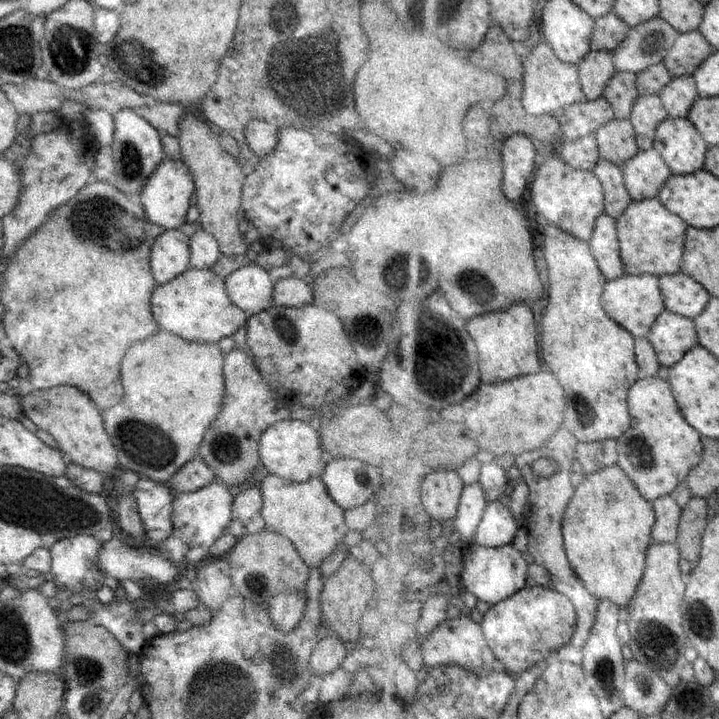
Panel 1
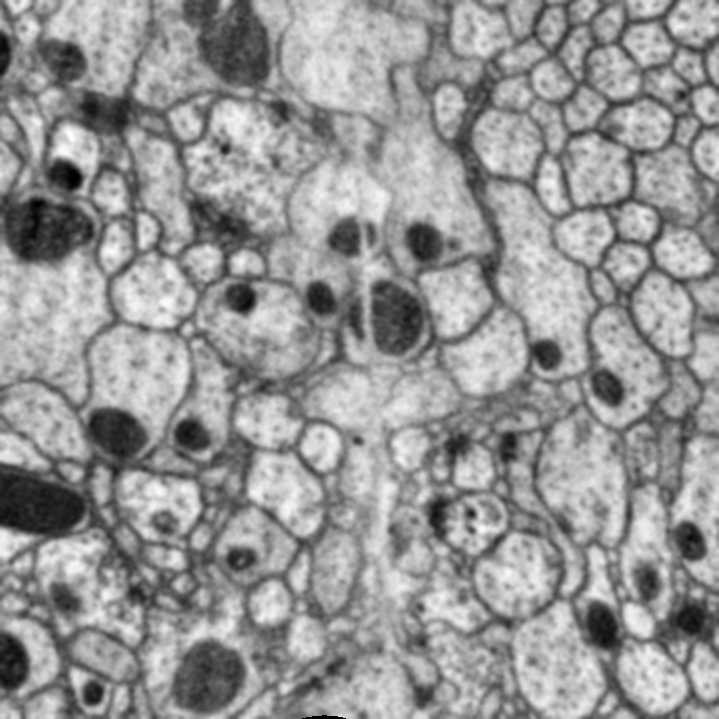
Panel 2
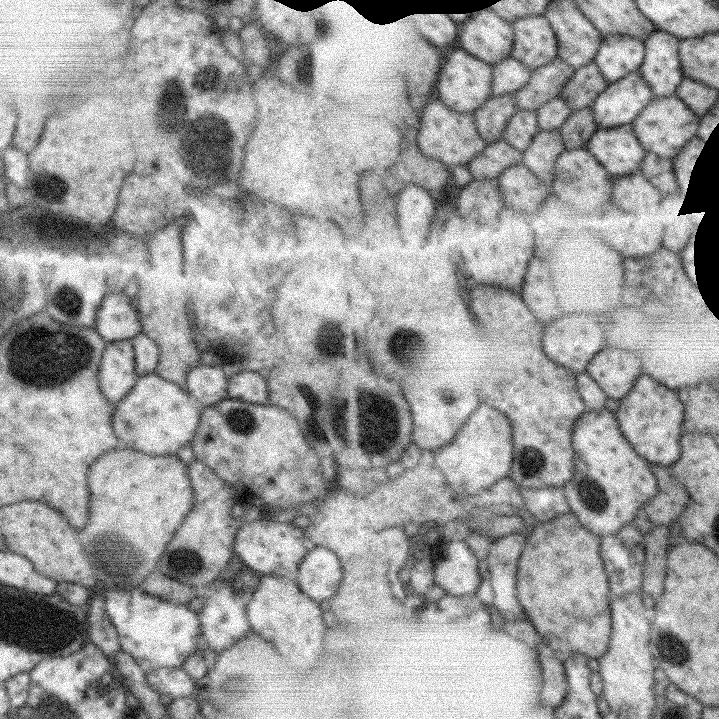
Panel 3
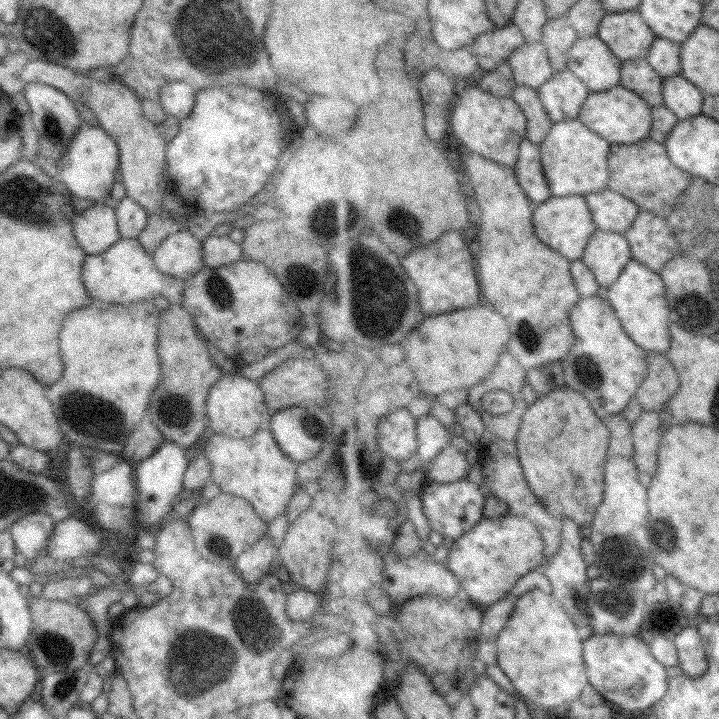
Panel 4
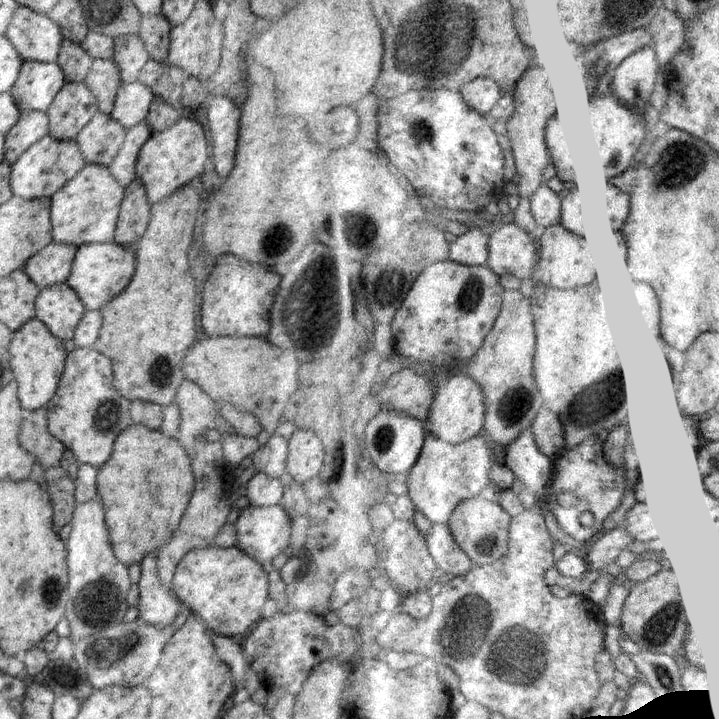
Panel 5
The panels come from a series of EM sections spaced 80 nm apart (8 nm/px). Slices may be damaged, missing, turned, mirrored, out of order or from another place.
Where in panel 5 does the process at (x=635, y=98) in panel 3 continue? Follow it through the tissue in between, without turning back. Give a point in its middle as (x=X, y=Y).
(x=33, y=38)

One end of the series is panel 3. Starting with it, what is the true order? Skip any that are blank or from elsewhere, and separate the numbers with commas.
3, 2, 1, 4, 5

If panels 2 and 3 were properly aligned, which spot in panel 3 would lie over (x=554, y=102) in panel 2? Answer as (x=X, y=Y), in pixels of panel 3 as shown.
(x=520, y=208)

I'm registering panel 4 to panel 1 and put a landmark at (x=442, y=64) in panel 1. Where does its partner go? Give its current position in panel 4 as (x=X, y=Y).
(x=349, y=10)

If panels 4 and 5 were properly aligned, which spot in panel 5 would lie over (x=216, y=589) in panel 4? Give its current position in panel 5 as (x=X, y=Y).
(x=499, y=588)

